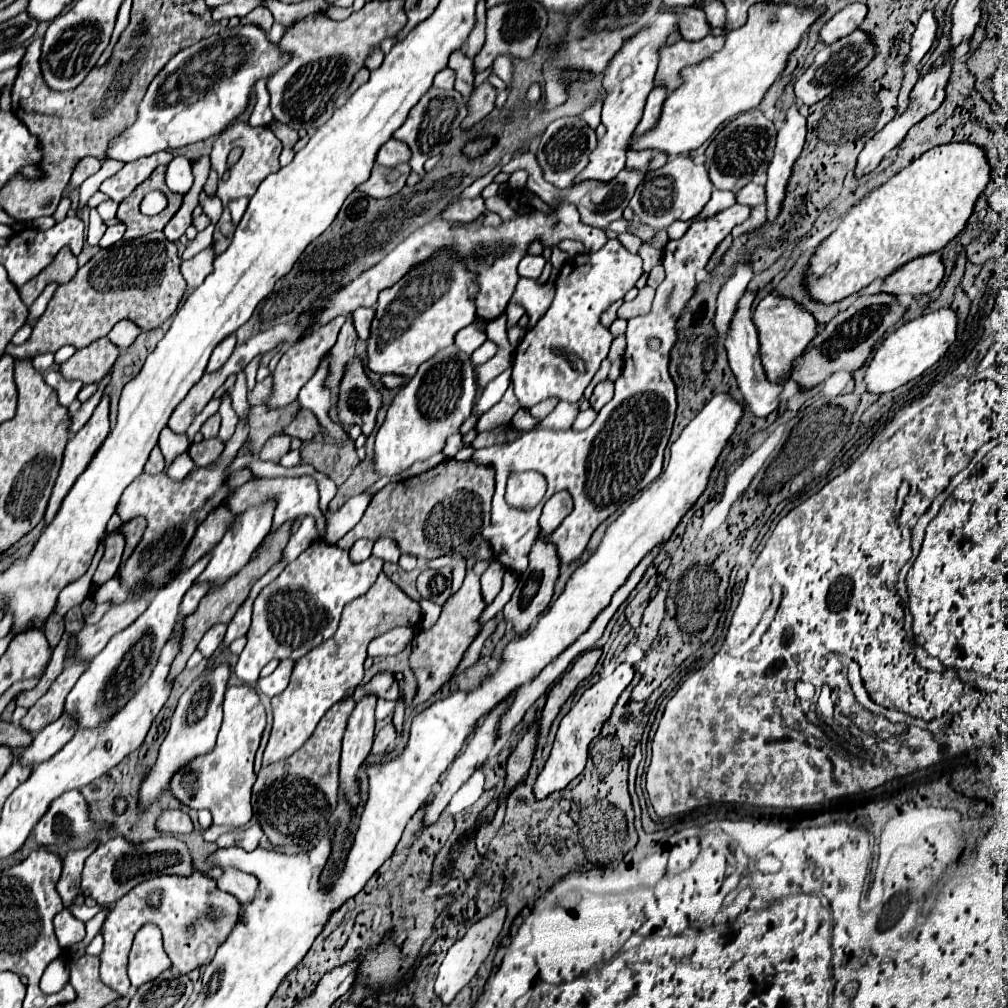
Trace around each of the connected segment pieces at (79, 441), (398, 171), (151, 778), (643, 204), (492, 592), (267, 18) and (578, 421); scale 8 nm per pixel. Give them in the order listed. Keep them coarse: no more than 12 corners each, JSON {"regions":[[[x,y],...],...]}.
{"regions":[[[110,397],[70,437],[44,521],[110,435]],[[408,163],[374,165],[360,185],[372,199],[386,199],[404,187]],[[230,663],[198,675],[182,693],[154,769],[150,805],[180,765],[212,751]],[[688,155],[646,173],[630,207],[668,229],[694,219],[712,193]],[[492,561],[482,575],[482,595],[492,603],[506,567]],[[266,7],[254,9],[240,25],[256,25],[266,33],[274,17]],[[591,407],[579,412],[572,428],[582,431],[596,418]]]}

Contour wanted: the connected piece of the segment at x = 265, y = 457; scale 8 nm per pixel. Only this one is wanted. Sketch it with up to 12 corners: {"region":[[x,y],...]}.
{"region":[[272,435],[260,449],[262,461],[278,461],[290,451],[288,435]]}

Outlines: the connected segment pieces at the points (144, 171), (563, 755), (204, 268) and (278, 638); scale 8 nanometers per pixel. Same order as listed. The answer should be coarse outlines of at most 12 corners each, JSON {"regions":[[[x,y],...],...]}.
{"regions":[[[160,151],[108,177],[100,191],[113,200],[128,197],[158,165],[172,155]],[[622,663],[560,721],[532,793],[540,801],[578,777],[588,745],[634,669]],[[214,249],[182,261],[180,273],[196,289],[212,273]],[[314,541],[256,597],[236,675],[332,637],[384,561]]]}

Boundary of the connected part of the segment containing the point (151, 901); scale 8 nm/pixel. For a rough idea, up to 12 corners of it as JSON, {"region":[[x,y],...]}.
{"region":[[202,873],[152,877],[100,929],[100,977],[128,993],[128,951],[160,927],[172,967],[208,965],[240,903]]}

